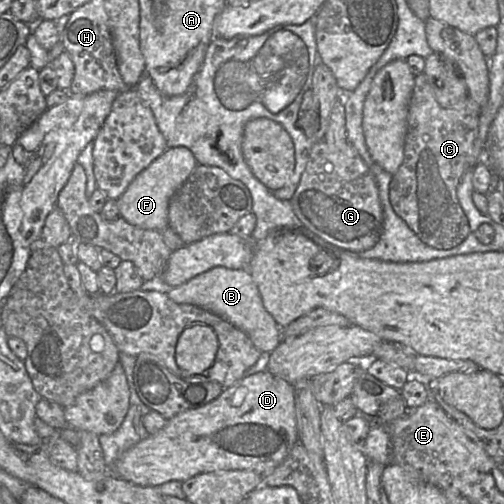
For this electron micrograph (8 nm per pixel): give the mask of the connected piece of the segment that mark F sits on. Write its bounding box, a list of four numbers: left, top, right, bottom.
[117,147,197,233]

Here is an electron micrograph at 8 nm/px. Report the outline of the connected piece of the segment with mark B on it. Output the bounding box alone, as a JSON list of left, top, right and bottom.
[167,267,282,353]

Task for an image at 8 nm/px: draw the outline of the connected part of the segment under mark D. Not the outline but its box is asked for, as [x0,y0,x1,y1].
[112,370,299,487]

